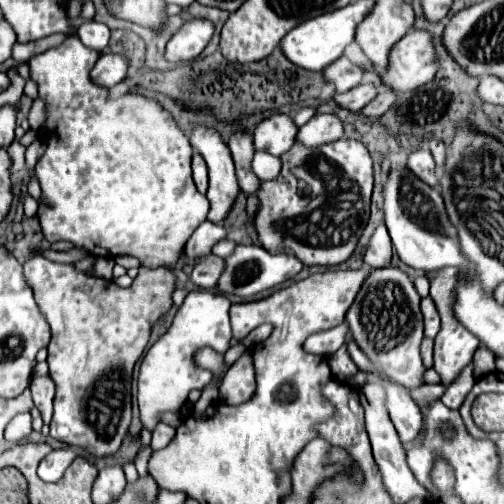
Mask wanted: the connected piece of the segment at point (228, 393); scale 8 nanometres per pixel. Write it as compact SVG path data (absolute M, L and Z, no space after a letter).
M246 350L238 360L236 368L230 368L220 384L220 402L242 404L252 398L256 390L256 374L252 362L252 350Z

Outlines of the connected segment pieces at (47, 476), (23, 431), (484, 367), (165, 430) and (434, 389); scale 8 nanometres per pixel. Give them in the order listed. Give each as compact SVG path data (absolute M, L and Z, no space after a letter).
M62 448L62 450L54 450L50 452L38 466L38 476L44 482L56 482L64 476L64 472L70 468L72 460L76 460L78 454L72 448Z
M18 414L14 416L14 420L6 426L6 440L10 442L18 442L18 440L24 440L28 434L32 432L32 416L30 414Z
M480 346L476 350L476 374L482 376L482 372L494 372L494 370L496 370L496 354Z
M160 422L154 432L152 432L152 450L158 450L158 448L164 448L172 438L174 438L176 430L164 422Z
M428 384L428 386L422 386L418 390L410 390L410 396L420 404L420 402L430 402L434 398L440 398L442 394L446 392L446 388L442 384Z

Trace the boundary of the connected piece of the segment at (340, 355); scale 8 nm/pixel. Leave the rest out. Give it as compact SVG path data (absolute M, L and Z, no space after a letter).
M346 344L336 352L336 354L332 354L330 358L328 358L328 364L330 364L330 368L332 368L332 374L340 380L340 382L346 382L346 380L350 380L352 376L356 376L358 372L360 372L360 368L352 362L352 358L348 356L348 352L346 352Z

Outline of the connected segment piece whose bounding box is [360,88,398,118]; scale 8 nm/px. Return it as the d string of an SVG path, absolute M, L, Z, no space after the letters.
M386 88L386 90L382 90L368 106L364 106L364 108L360 110L360 114L380 118L384 112L388 112L388 108L392 108L392 104L396 102L396 96L398 96L398 92L392 92L392 88Z

